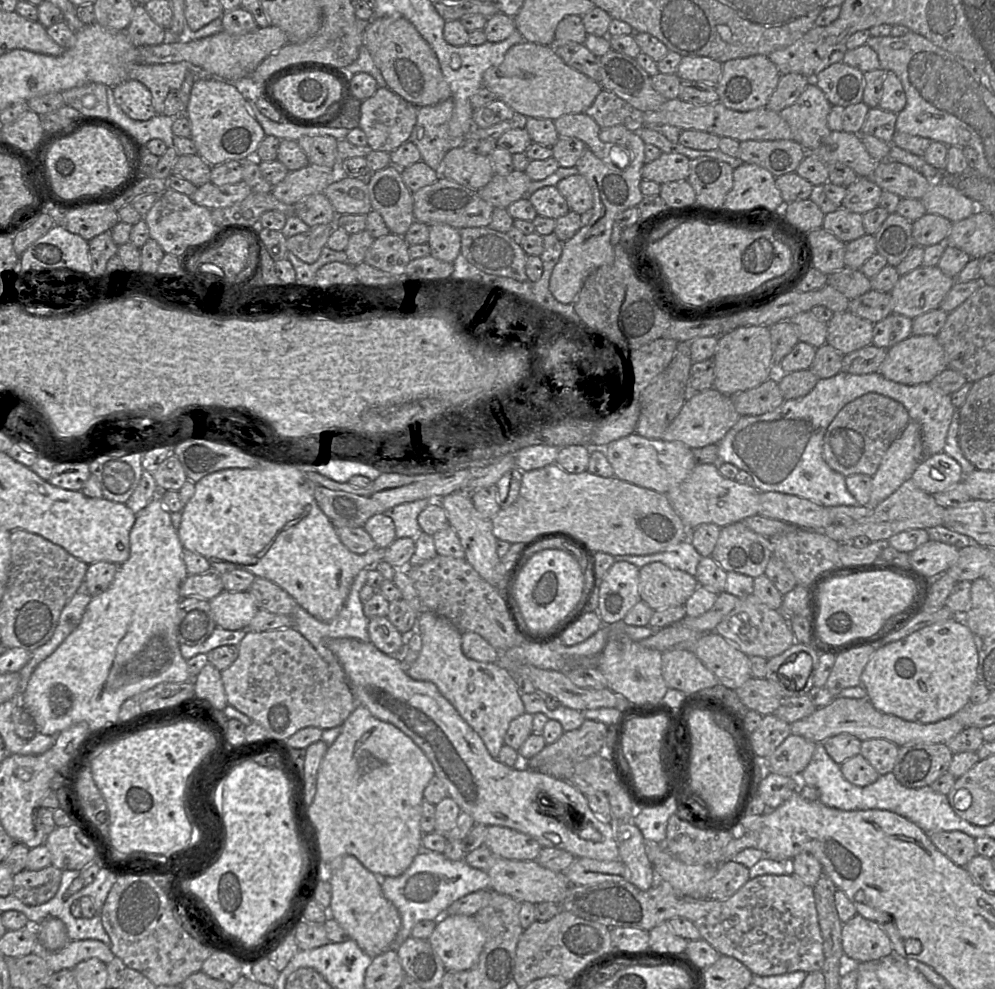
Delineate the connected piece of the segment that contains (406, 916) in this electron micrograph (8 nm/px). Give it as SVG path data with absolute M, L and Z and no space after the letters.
M421 850L409 868L398 877L375 875L381 883L383 894L398 910L401 928L393 943L396 951L411 936L413 927L424 920L437 921L455 901L471 893L490 889L487 872L469 866L464 859L451 861L443 853Z

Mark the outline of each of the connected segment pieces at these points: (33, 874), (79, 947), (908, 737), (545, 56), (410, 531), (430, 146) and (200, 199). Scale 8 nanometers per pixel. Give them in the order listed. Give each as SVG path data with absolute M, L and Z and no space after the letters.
M53 865L41 870L24 869L13 875L12 894L29 906L37 906L51 900L57 893L62 870Z
M94 939L70 941L66 946L56 951L47 950L37 941L32 953L44 959L53 972L63 969L72 970L78 963L90 958L98 958L108 964L115 957L108 945Z
M837 696L829 705L817 708L811 715L793 722L790 728L791 734L801 736L813 743L822 743L827 738L839 734L850 734L861 742L870 739L884 739L901 747L914 744L946 744L963 731L965 726L954 715L928 724L906 721L895 715L878 711L868 698Z
M527 41L512 46L501 63L485 71L482 87L495 94L517 116L550 120L585 113L602 90L597 81L566 65L552 46Z
M419 499L406 502L384 512L395 524L396 538L410 537L415 541L418 539L422 532L418 523L418 516L428 506L430 501L435 500Z
M452 98L436 105L418 107L416 125L409 138L418 148L421 160L440 176L446 153L463 144L463 140L453 140L449 136L452 112Z
M245 181L233 184L215 185L207 182L197 187L195 193L189 196L198 205L209 209L231 206L245 199L252 192Z

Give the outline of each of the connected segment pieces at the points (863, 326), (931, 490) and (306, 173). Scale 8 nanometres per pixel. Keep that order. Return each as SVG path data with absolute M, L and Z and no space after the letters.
M848 310L833 313L827 323L827 344L842 355L872 344L874 323Z
M944 451L924 457L911 480L924 492L934 495L963 480L961 465Z
M308 164L298 170L289 171L282 181L272 187L271 193L286 204L295 204L303 197L323 193L333 180L332 168Z

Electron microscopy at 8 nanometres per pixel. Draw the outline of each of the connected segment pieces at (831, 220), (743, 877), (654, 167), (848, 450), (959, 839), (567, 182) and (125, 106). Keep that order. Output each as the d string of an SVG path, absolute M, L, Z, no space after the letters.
M838 207L836 211L825 214L822 228L848 243L866 234L862 215Z
M733 860L722 863L709 880L709 898L725 900L750 880L749 869Z
M662 152L657 159L644 164L641 177L658 184L686 180L689 176L689 161L682 154Z
M877 393L865 394L845 405L828 426L823 439L823 459L844 477L854 474L872 477L889 446L910 421L900 402Z
M961 831L928 833L935 847L954 864L965 867L977 855L975 839Z
M579 174L561 179L556 188L565 198L570 211L579 215L593 207L593 194L588 182Z
M126 80L113 87L113 96L121 110L131 119L147 121L156 115L149 89L137 80Z

